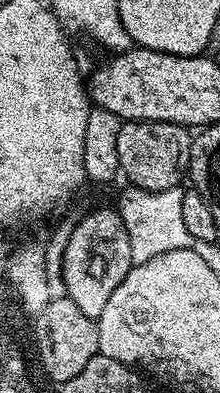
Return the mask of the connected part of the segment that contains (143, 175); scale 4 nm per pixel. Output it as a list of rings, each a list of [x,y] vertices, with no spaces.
[[[122,122],[116,141],[120,172],[136,188],[158,192],[181,185],[190,164],[192,134],[171,122]]]

